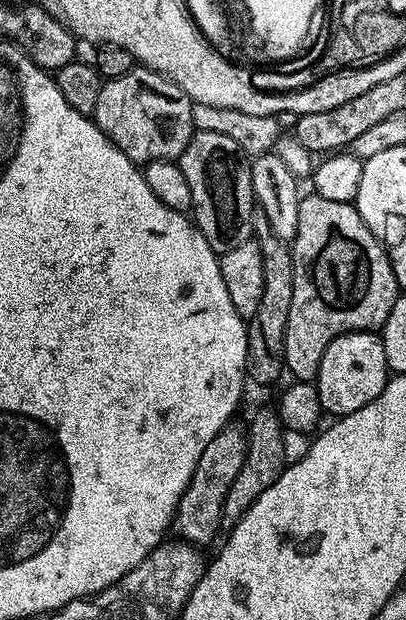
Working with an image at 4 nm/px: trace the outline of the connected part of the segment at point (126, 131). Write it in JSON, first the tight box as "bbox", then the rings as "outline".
{"bbox":[93,76,197,167],"outline":[[[133,76],[113,77],[100,84],[93,114],[95,126],[136,166],[146,167],[157,161],[178,162],[197,133],[192,102],[174,92],[162,93]]]}

